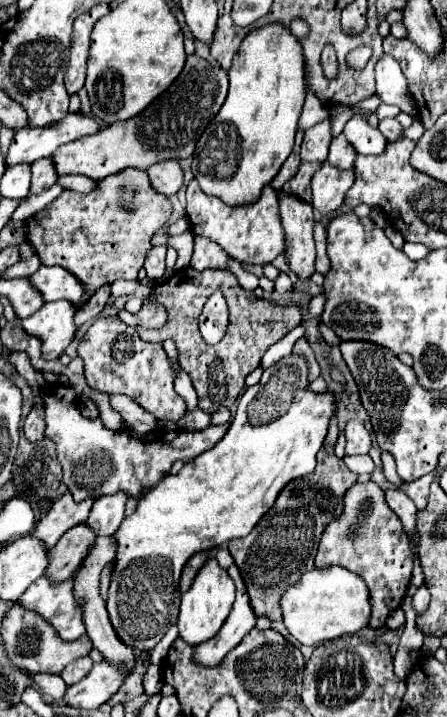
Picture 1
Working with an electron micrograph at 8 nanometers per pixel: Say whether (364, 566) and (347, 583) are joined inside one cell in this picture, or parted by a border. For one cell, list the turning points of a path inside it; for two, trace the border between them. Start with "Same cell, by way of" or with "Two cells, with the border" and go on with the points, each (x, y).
Two cells, with the border (315, 568), (329, 566), (345, 567), (348, 571), (363, 579), (365, 586), (368, 587), (371, 607), (368, 626)

